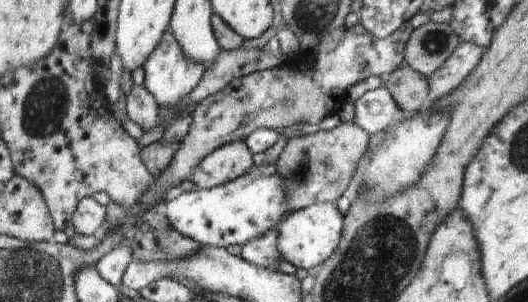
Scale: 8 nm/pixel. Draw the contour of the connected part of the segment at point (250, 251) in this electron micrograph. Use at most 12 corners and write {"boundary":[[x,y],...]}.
{"boundary":[[277,228],[249,240],[241,258],[257,268],[280,269]]}

